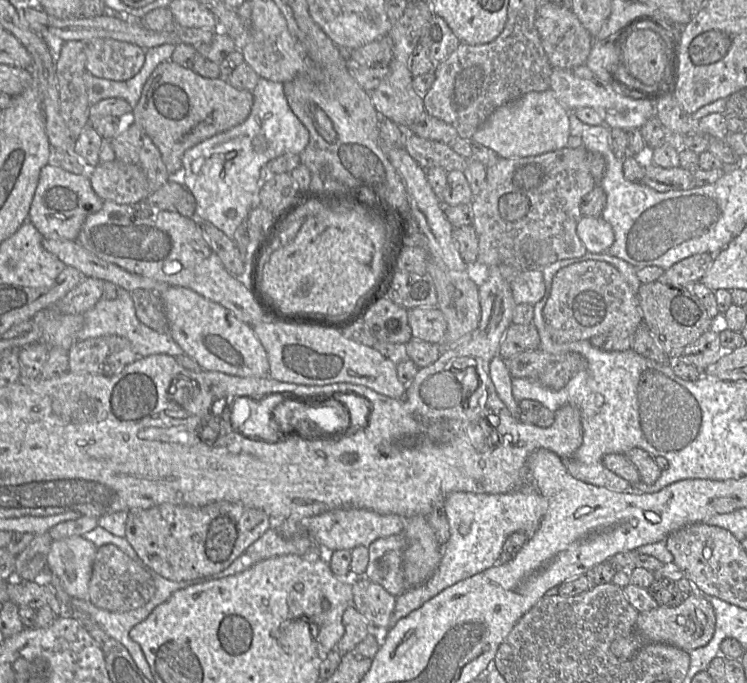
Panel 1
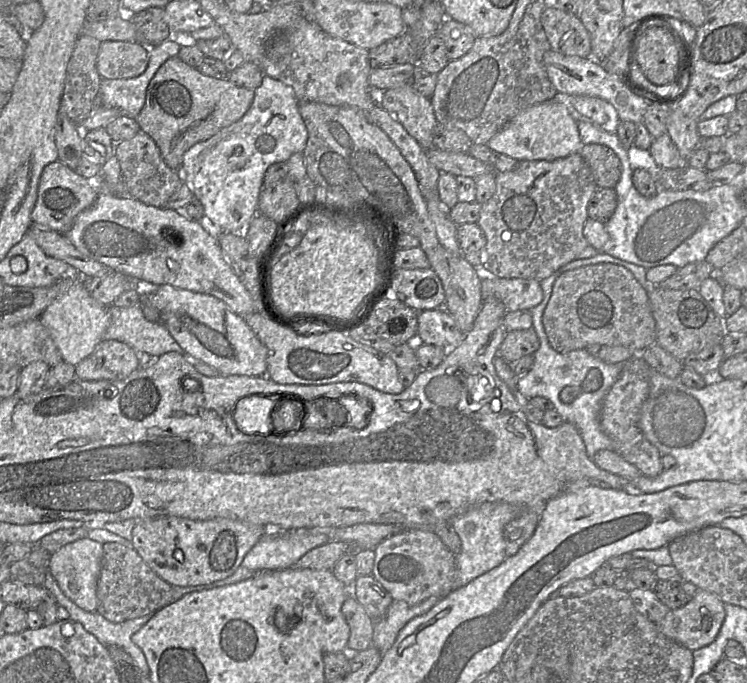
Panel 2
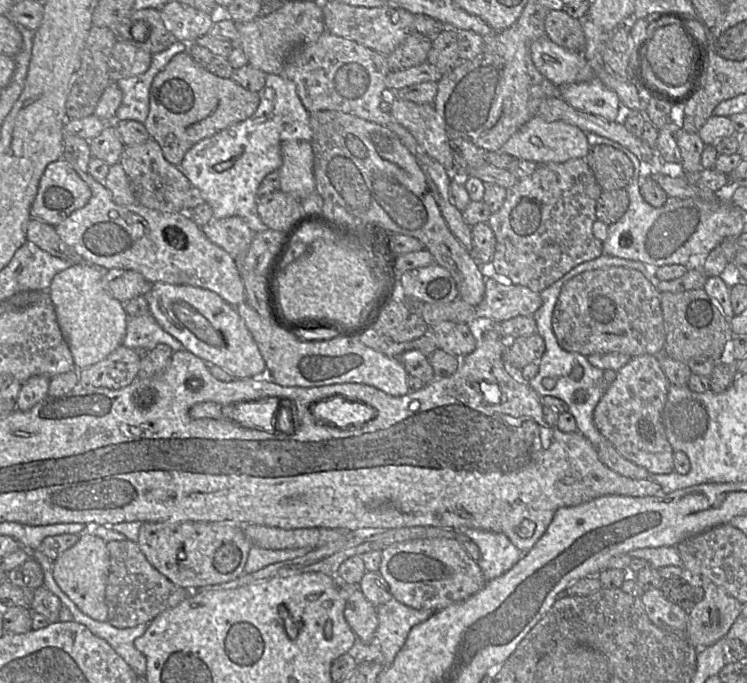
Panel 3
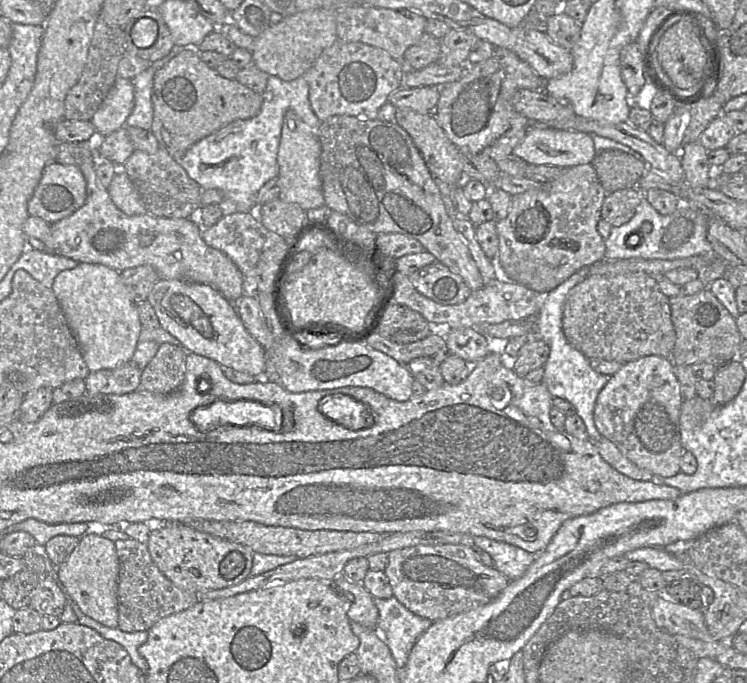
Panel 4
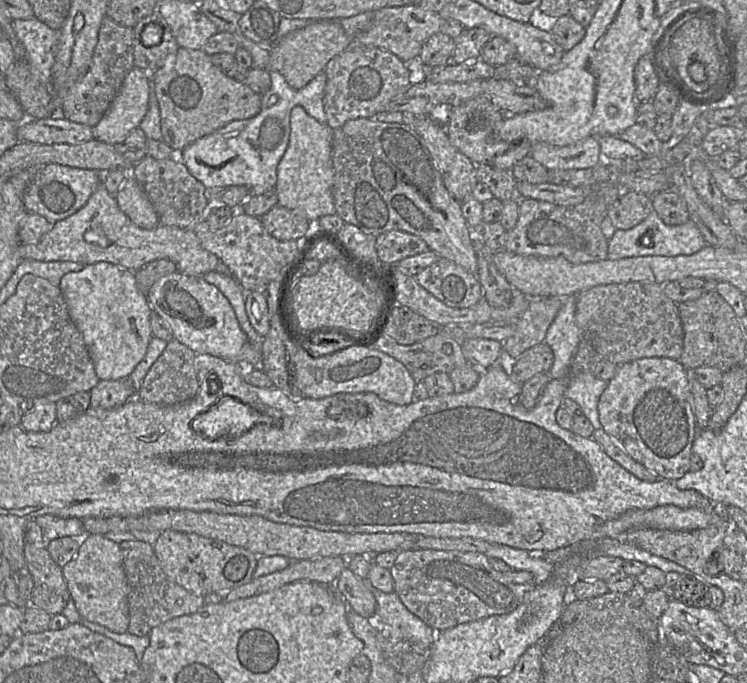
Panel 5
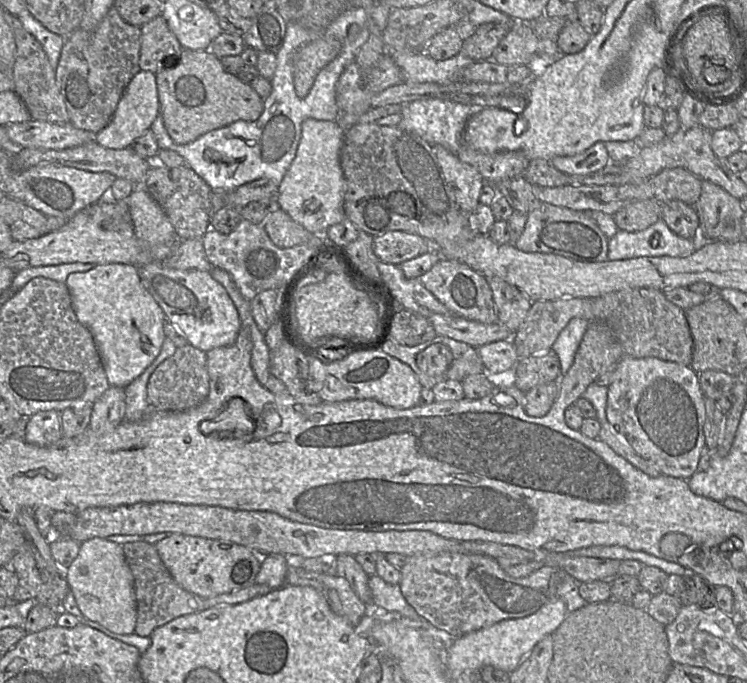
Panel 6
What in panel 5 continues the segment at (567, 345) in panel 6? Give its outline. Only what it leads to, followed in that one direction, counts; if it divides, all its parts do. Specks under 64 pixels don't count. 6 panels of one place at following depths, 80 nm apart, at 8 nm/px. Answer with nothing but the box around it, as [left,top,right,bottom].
[544,295,582,379]

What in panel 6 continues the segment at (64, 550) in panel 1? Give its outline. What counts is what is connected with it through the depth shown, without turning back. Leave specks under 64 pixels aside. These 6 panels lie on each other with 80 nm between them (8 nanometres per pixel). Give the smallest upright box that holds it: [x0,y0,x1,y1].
[63,537,137,635]

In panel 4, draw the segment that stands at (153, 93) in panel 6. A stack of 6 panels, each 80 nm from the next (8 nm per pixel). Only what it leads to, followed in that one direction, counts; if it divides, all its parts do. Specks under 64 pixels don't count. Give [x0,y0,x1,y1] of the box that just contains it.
[92,78,135,137]

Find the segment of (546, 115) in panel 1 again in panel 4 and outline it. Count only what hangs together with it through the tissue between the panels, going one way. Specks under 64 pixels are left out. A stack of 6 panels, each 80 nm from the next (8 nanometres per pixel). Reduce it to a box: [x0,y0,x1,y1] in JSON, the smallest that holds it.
[512,122,596,168]

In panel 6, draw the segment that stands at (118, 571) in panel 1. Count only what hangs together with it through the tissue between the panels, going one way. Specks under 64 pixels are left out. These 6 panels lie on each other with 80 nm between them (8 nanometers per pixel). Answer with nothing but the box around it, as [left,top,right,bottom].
[122,541,205,637]

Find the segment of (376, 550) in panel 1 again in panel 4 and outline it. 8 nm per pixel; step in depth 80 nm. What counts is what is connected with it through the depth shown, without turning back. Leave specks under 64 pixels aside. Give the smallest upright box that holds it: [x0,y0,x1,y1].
[384,545,510,622]

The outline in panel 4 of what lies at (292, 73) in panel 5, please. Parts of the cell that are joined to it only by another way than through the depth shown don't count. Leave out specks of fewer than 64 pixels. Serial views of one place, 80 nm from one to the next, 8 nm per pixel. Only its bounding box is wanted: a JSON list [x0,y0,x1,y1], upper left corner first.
[253,9,338,81]

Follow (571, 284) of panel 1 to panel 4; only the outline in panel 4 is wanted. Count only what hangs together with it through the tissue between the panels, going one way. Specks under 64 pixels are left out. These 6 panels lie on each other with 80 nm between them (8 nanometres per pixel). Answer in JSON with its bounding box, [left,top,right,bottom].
[562,273,676,363]

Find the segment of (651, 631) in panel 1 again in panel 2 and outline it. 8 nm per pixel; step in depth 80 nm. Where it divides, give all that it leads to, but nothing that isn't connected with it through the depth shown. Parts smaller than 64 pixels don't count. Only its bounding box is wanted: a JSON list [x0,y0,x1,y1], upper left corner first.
[656,589,724,651]

